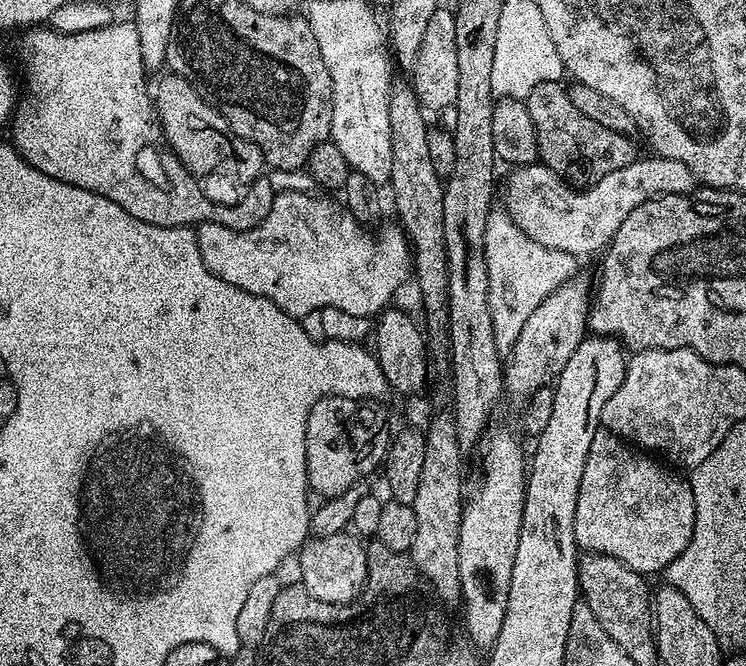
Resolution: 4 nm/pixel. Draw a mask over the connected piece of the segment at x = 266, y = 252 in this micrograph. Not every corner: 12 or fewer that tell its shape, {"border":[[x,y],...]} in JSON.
{"border":[[278,192],[195,229],[230,286],[305,318],[376,318],[410,256],[339,203]]}

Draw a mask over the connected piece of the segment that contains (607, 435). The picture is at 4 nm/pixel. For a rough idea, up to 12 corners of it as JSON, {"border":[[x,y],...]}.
{"border":[[597,428],[577,549],[663,573],[690,546],[691,483]]}

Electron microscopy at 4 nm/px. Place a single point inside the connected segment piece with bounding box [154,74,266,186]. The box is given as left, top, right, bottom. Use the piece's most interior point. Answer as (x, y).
(203, 141)

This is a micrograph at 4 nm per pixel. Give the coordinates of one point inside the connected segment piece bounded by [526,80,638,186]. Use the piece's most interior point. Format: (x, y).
(577, 149)

